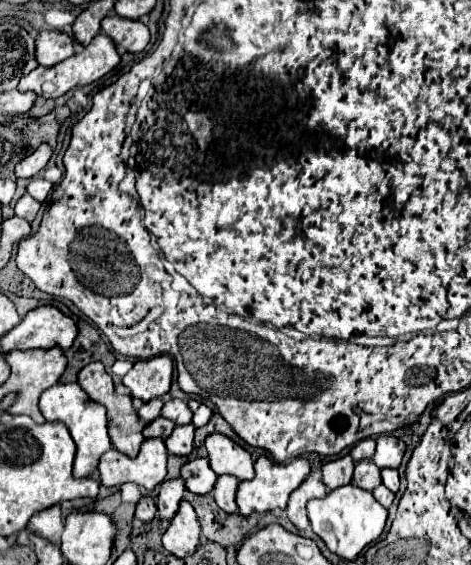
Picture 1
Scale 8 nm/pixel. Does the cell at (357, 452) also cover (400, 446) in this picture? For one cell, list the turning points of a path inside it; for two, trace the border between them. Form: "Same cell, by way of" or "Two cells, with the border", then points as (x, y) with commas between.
Two cells, with the border (373, 459), (377, 445), (375, 438)

